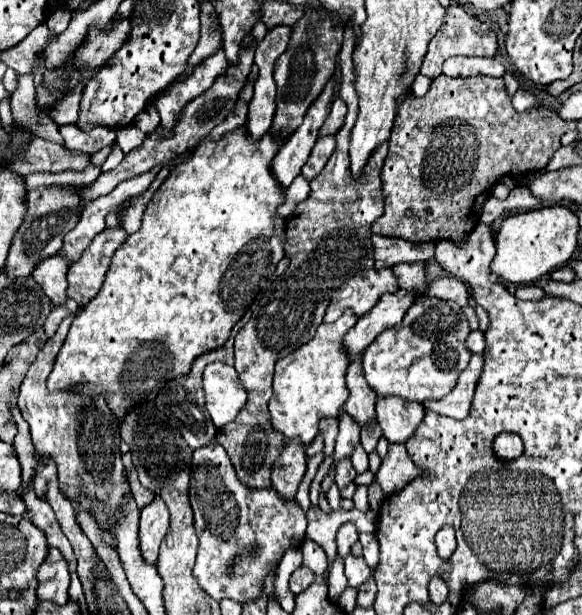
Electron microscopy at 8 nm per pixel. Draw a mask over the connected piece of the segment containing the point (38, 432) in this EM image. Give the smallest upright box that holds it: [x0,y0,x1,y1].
[18,315,130,511]

